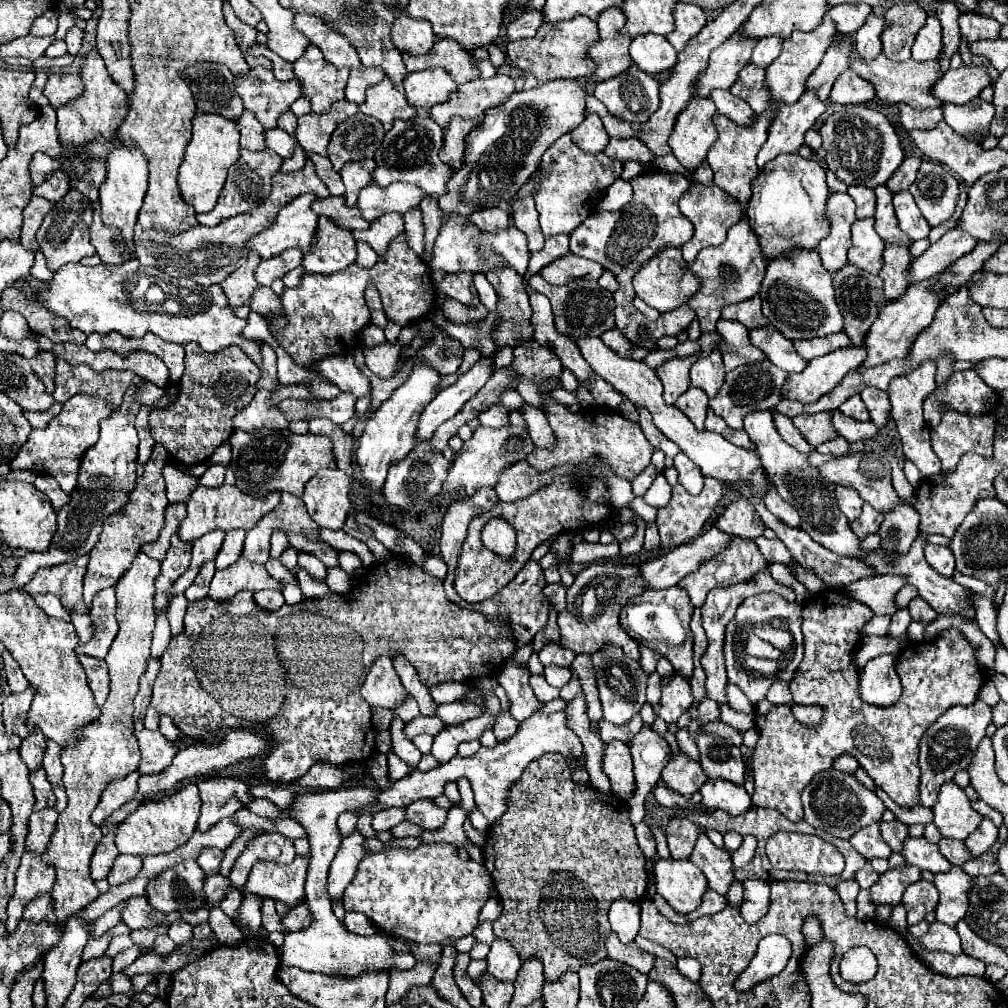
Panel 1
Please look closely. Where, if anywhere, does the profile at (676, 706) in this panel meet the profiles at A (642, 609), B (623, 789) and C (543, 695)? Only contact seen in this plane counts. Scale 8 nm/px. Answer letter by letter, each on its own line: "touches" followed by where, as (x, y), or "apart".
A: touches (682, 676)
B: apart
C: apart

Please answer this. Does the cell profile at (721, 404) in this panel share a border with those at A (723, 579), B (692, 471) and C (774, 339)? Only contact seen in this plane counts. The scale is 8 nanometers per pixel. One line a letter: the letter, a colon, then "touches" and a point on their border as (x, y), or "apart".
A: apart
B: apart
C: touches (778, 366)

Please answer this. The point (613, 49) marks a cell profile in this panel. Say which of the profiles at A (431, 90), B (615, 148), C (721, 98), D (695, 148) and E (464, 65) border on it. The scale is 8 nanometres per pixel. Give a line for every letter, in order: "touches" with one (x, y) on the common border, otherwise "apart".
A: apart
B: apart
C: apart
D: apart
E: apart

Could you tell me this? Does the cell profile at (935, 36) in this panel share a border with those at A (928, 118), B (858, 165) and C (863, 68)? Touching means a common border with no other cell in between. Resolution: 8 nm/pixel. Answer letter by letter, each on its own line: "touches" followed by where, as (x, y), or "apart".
A: apart
B: apart
C: touches (922, 61)

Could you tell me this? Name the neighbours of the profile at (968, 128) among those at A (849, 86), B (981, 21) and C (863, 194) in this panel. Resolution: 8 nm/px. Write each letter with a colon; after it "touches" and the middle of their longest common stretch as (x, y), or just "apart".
A: apart
B: apart
C: apart

